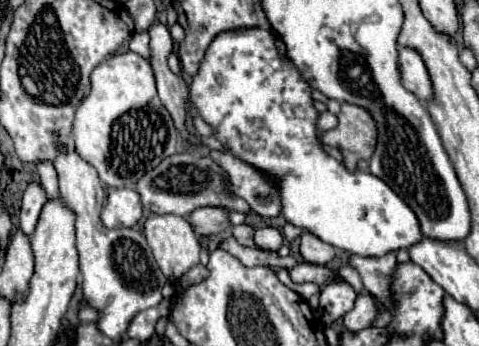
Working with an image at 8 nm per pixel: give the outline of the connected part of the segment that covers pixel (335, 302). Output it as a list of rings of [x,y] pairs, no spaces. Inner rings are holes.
[[[330,282],[320,290],[320,312],[322,324],[326,328],[332,326],[338,318],[342,318],[348,310],[352,310],[356,300],[356,292],[346,282]]]

